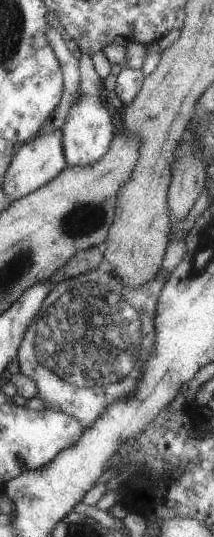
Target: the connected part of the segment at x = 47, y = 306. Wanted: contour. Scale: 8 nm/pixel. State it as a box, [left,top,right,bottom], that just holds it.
[18,260,171,428]

